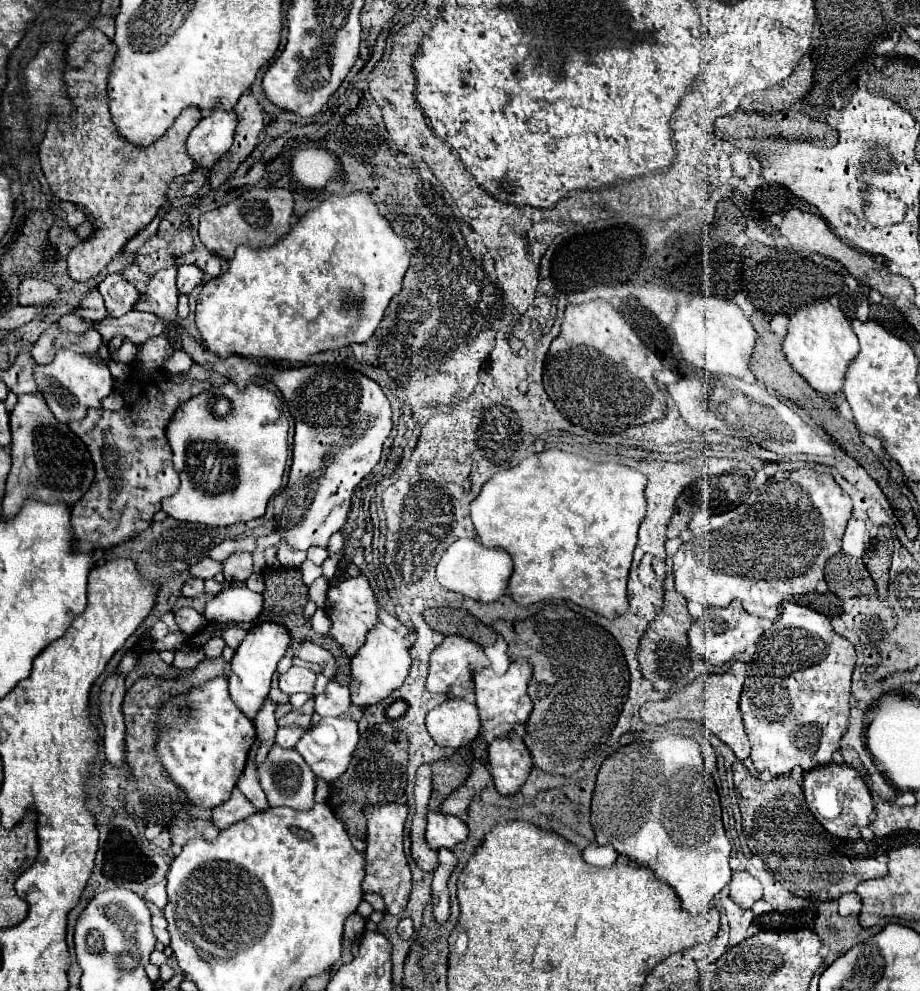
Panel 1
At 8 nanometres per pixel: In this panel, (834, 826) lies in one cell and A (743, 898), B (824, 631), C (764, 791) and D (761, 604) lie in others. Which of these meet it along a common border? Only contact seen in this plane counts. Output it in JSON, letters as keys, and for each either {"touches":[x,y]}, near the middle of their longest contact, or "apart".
{"A":"apart","B":{"touches":[818,766]},"C":{"touches":[811,812]},"D":"apart"}

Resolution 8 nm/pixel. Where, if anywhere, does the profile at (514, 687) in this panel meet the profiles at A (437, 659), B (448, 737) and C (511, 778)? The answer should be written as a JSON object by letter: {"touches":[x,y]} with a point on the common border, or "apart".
{"A":{"touches":[477,670]},"B":{"touches":[480,720]},"C":{"touches":[505,736]}}

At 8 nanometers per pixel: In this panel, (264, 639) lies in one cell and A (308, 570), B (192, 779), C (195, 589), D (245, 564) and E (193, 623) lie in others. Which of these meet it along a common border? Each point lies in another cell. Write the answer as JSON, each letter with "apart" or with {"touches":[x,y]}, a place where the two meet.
{"A":"apart","B":{"touches":[234,701]},"C":"apart","D":"apart","E":"apart"}

